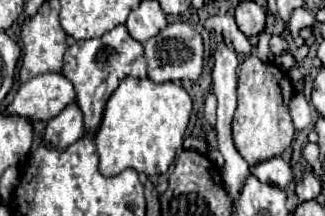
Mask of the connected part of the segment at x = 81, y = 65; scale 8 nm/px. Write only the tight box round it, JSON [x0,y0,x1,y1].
[63,25,147,135]

